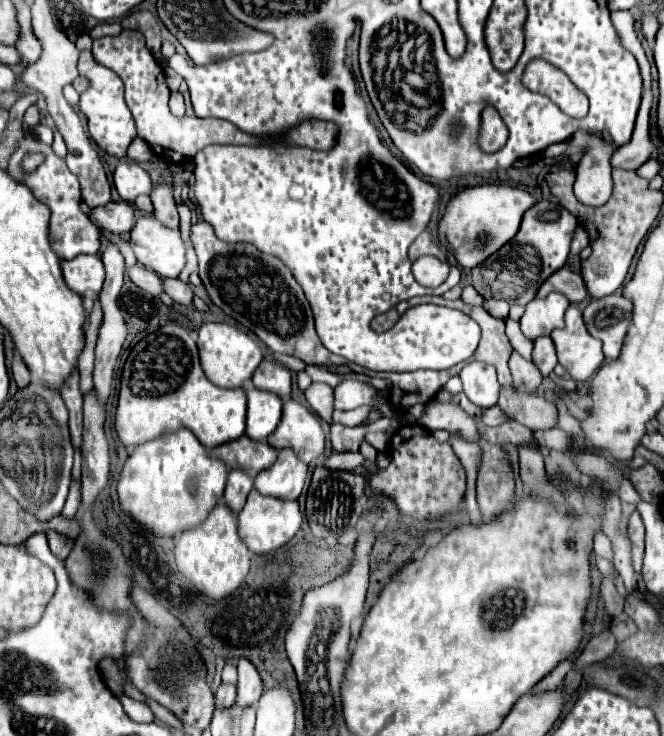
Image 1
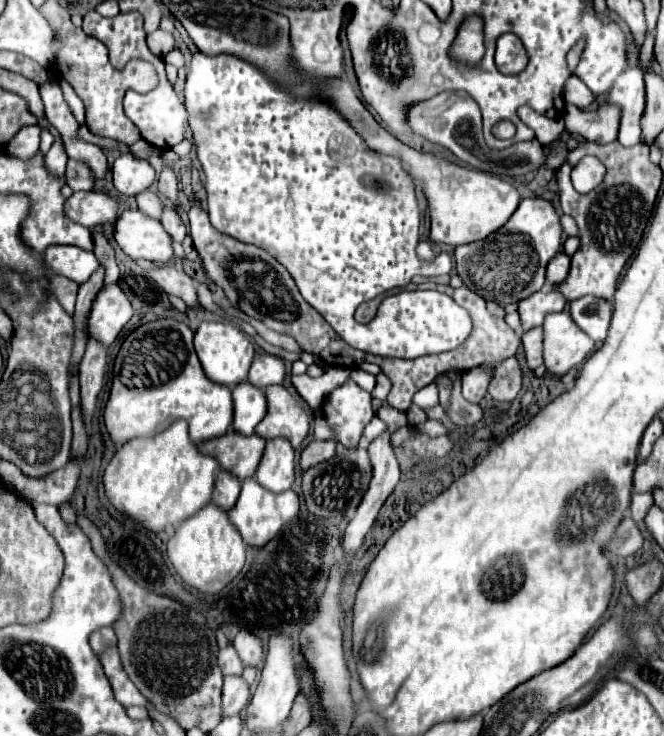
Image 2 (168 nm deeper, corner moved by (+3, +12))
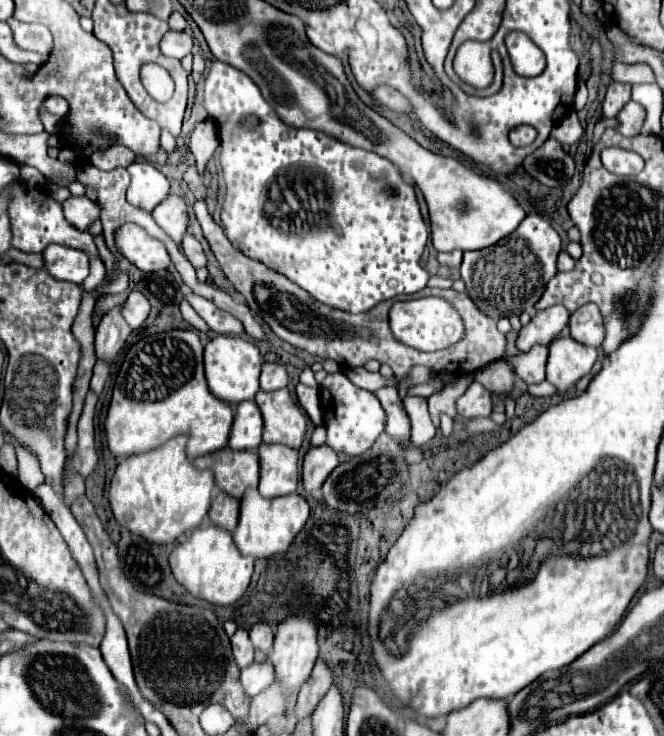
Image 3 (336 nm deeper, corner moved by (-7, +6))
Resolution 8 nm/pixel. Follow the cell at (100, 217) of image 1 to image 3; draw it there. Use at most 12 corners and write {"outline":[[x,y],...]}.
{"outline":[[70,196],[62,206],[66,220],[88,230],[100,206],[86,196]]}

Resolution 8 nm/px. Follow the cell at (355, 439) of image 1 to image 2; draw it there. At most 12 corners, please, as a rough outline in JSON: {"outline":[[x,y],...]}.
{"outline":[[322,416],[314,420],[314,438],[332,438],[332,430]]}

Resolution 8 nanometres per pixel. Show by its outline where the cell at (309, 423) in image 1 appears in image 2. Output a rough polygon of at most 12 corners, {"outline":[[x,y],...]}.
{"outline":[[280,384],[264,388],[264,440],[298,448],[310,430],[306,408]]}

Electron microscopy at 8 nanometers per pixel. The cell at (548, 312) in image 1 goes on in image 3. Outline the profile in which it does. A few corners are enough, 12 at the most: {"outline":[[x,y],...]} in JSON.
{"outline":[[564,306],[538,310],[522,326],[516,346],[528,352],[550,344],[566,326]]}

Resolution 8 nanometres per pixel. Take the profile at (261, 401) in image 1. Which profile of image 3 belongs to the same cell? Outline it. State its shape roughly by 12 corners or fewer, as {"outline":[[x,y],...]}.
{"outline":[[254,400],[240,402],[228,446],[258,450],[264,420]]}

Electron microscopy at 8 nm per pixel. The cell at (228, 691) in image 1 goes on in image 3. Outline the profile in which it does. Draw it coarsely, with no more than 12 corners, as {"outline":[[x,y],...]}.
{"outline":[[244,628],[230,638],[238,668],[254,662],[254,646]]}

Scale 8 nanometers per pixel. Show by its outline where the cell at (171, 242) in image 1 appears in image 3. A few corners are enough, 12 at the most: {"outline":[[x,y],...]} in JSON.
{"outline":[[138,224],[116,230],[122,256],[142,272],[170,266],[162,240]]}

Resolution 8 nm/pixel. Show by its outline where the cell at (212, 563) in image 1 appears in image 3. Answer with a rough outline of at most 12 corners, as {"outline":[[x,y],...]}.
{"outline":[[196,528],[170,554],[174,578],[196,598],[234,604],[254,558],[228,530]]}

